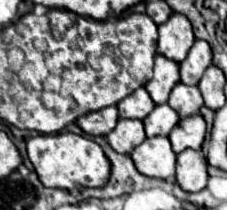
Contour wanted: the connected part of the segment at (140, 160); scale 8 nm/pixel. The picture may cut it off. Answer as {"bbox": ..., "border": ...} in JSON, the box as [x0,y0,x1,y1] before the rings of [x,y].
{"bbox":[131,136,175,178],"border":[[[155,136],[141,142],[131,158],[135,168],[151,178],[173,178],[175,176],[175,152],[167,136]]]}

